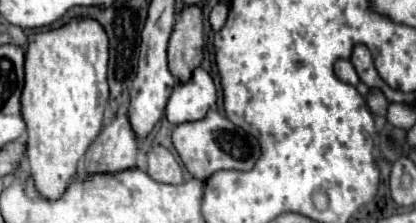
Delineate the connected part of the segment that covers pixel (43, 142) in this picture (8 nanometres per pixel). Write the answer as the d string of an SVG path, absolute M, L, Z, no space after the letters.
M73 19L59 29L29 37L21 111L27 123L27 155L35 191L49 201L67 191L85 151L103 129L103 111L109 99L107 45L103 27L93 19Z

